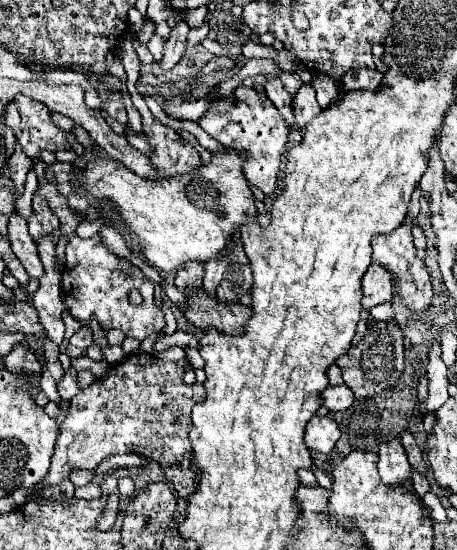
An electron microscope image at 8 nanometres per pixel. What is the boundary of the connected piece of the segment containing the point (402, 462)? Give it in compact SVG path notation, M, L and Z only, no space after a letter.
M399 438L379 444L379 474L383 484L395 486L411 478L411 466Z

